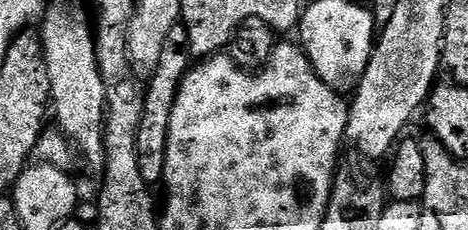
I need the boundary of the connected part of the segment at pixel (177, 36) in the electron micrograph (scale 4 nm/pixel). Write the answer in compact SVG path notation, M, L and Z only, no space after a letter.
M181 24L174 26L169 32L165 44L161 47L157 68L149 76L149 85L146 87L145 112L141 116L141 124L137 128L137 164L141 168L141 180L145 180L145 184L149 188L155 188L155 185L158 187L162 183L173 104L183 83L183 77L187 75L187 71L191 69L192 65L189 32L185 32L185 28Z

